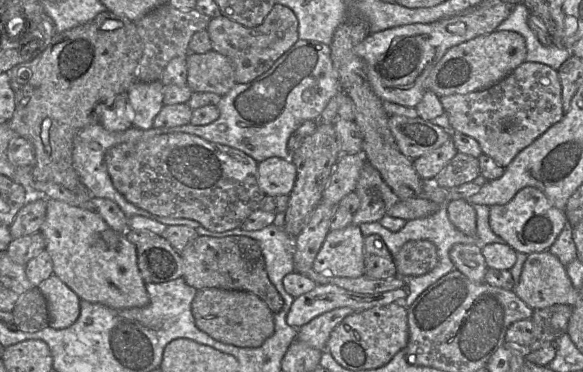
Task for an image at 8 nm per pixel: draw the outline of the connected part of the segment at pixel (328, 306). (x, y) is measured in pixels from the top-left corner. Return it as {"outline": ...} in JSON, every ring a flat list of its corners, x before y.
{"outline":[[317,284,311,291,294,299,287,315,287,323,298,329,336,308,349,307,357,312,393,302,401,302,403,305,407,296,406,286,380,294,360,294,333,284]]}

